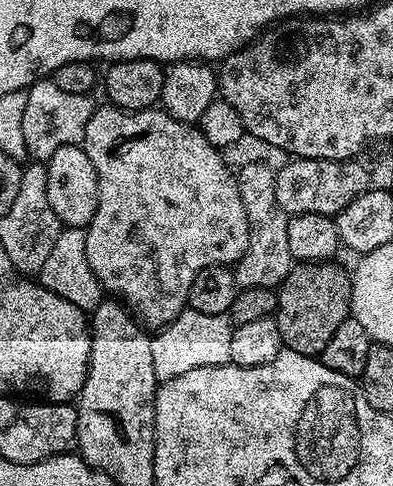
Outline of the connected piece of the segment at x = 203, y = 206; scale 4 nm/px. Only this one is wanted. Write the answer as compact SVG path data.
M110 105L96 106L95 111L85 126L84 137L81 142L83 152L93 161L93 169L97 169L97 181L99 182L99 200L97 201L97 213L93 221L85 228L85 257L89 257L89 265L95 274L96 284L107 290L108 296L114 297L122 303L144 328L165 329L187 307L189 297L189 285L193 285L193 277L201 273L201 269L210 267L226 267L239 262L245 249L249 249L249 221L245 217L245 205L241 205L241 193L239 192L239 180L234 170L227 168L227 163L222 159L220 148L214 147L204 136L198 126L182 123L167 114L162 109L148 109L145 111L126 111L120 107Z

